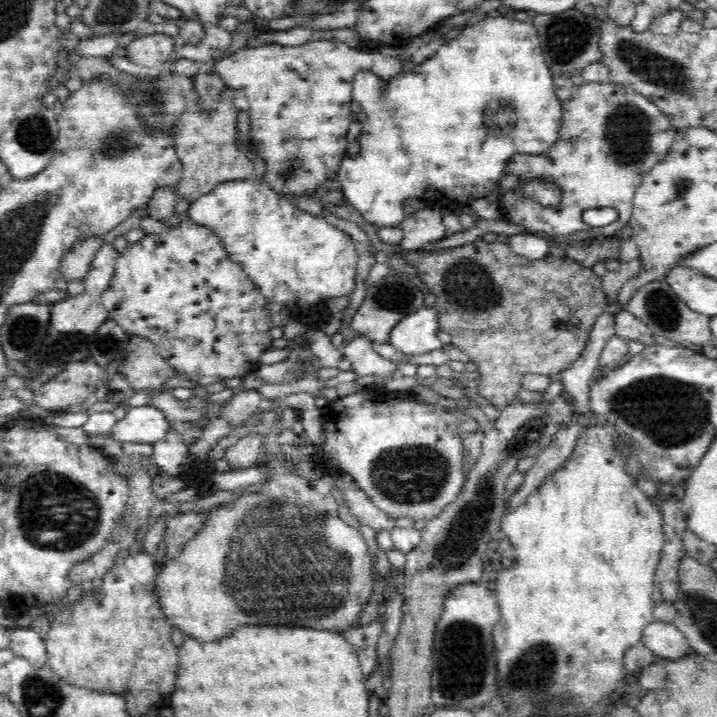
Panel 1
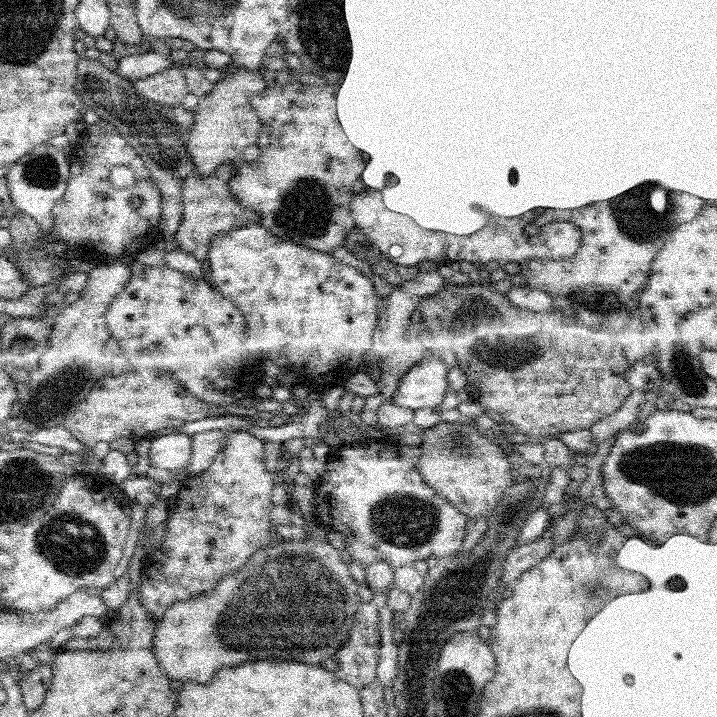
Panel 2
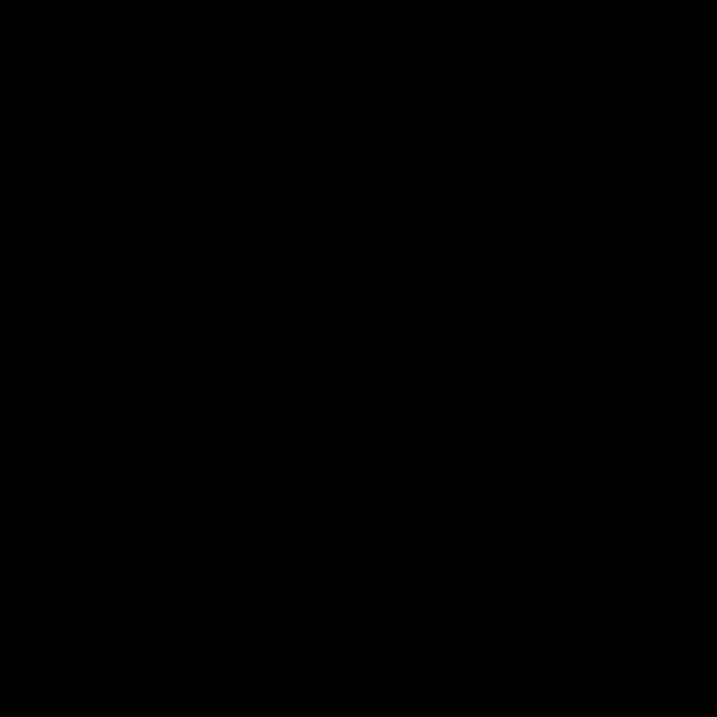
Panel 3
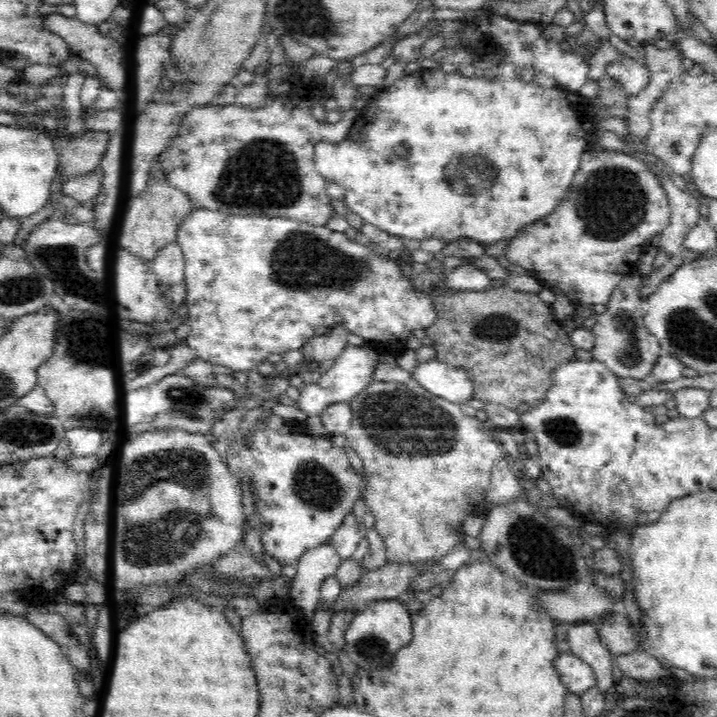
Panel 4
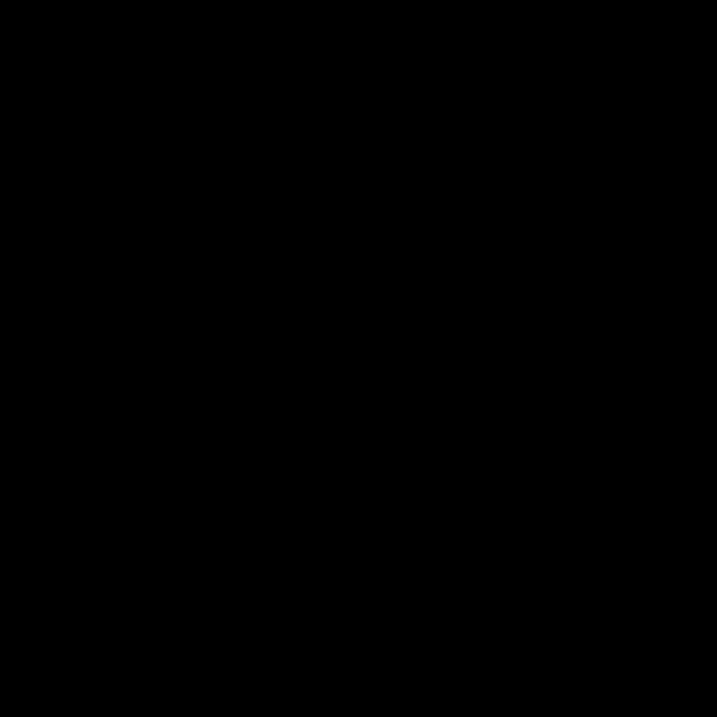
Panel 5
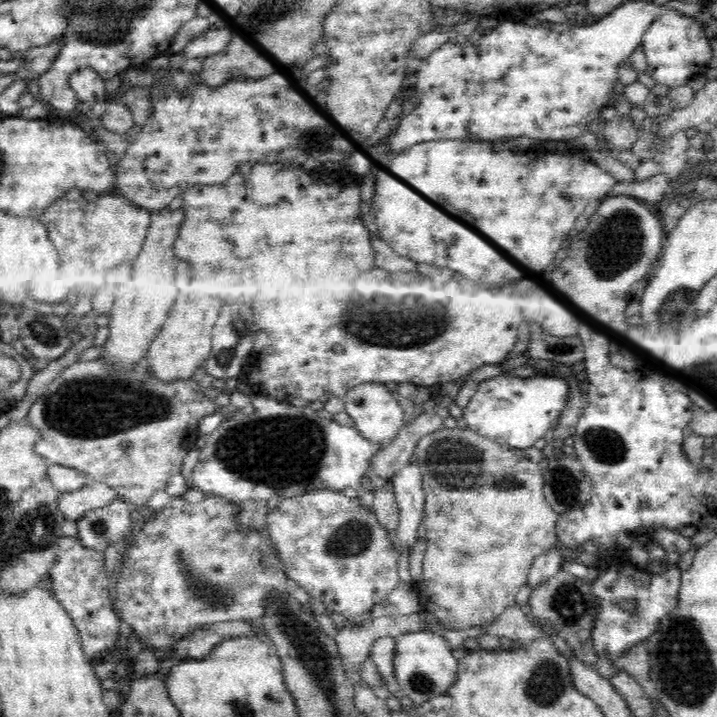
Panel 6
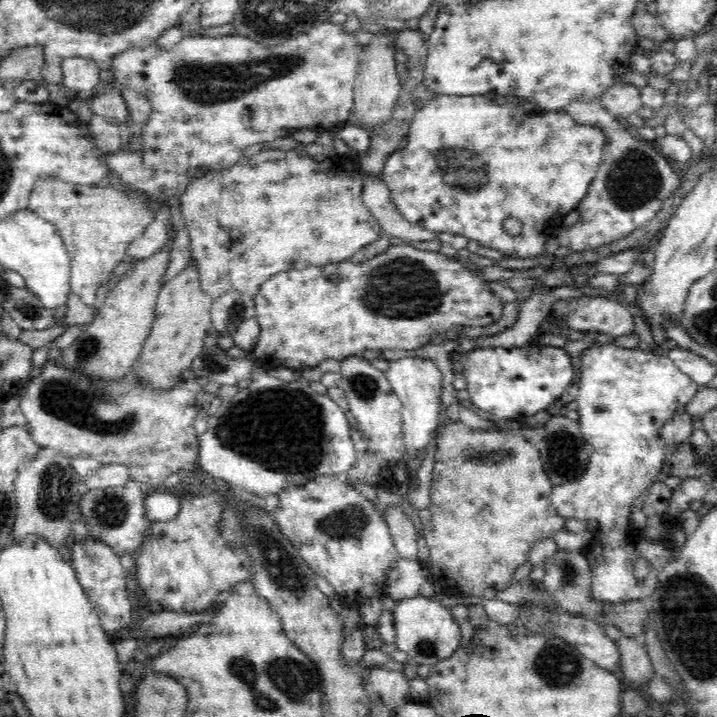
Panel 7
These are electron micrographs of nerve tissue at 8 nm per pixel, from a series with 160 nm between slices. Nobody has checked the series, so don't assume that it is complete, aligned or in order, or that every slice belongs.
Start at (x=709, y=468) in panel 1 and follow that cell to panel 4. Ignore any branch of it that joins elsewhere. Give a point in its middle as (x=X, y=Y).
(x=697, y=574)

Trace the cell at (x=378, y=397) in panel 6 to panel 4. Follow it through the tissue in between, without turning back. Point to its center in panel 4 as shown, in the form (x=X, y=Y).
(x=321, y=350)

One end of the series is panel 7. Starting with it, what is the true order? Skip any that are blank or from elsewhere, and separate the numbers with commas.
7, 6, 4, 2, 1

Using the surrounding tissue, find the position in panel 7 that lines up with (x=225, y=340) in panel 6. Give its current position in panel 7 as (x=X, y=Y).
(x=225, y=312)

